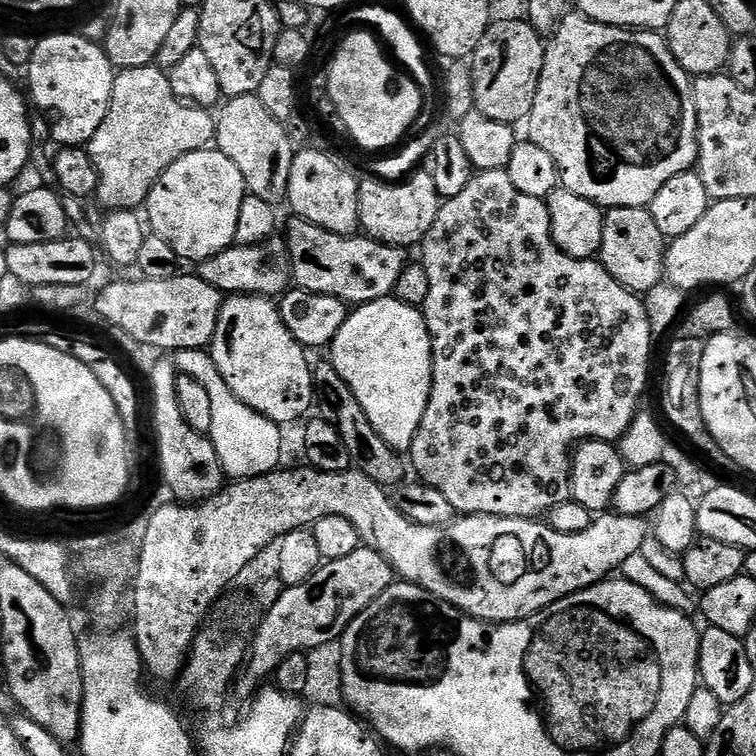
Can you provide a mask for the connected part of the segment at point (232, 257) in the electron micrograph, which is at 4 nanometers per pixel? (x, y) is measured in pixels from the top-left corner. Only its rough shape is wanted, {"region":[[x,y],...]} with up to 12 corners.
{"region":[[285,237],[235,243],[199,261],[221,294],[279,297],[292,280]]}

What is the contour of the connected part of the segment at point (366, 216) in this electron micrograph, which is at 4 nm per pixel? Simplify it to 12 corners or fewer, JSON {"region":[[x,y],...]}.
{"region":[[416,170],[399,182],[360,180],[363,235],[411,249],[442,197]]}

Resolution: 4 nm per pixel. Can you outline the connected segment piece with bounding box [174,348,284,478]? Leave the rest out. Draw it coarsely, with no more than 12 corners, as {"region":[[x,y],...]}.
{"region":[[211,351],[175,353],[210,397],[207,435],[225,477],[277,471],[281,425],[226,386]]}

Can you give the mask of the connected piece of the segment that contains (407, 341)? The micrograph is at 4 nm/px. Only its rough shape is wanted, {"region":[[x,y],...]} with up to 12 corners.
{"region":[[417,305],[353,307],[330,362],[407,453],[432,389]]}

